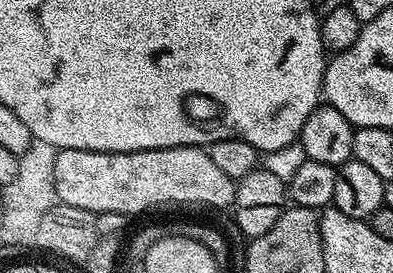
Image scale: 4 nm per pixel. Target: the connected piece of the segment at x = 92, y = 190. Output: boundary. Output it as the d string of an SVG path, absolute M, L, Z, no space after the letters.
M177 146L176 148L158 148L157 150L141 150L140 152L90 152L89 150L69 150L68 148L59 150L56 154L56 165L54 167L56 198L60 204L77 206L81 210L90 212L116 212L128 218L134 218L138 212L147 212L150 208L155 208L158 204L208 204L211 208L230 209L235 203L235 185L236 181L229 178L213 162L210 151L204 150L199 146Z

